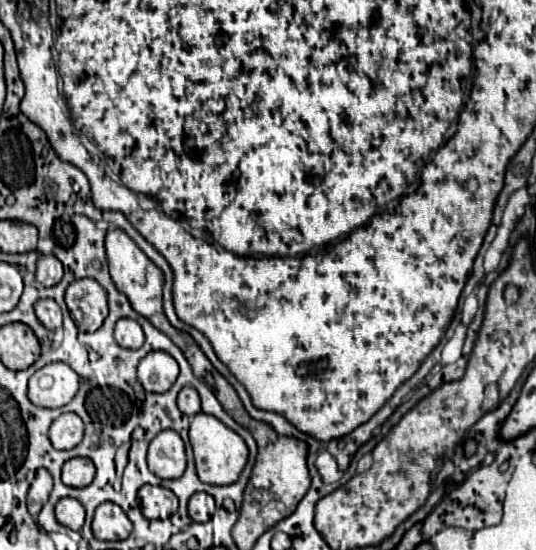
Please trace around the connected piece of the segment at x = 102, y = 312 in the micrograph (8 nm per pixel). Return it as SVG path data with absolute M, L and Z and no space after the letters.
M93 278L71 282L65 292L65 302L71 312L77 308L83 312L83 322L79 324L81 332L95 332L107 318L107 294Z

